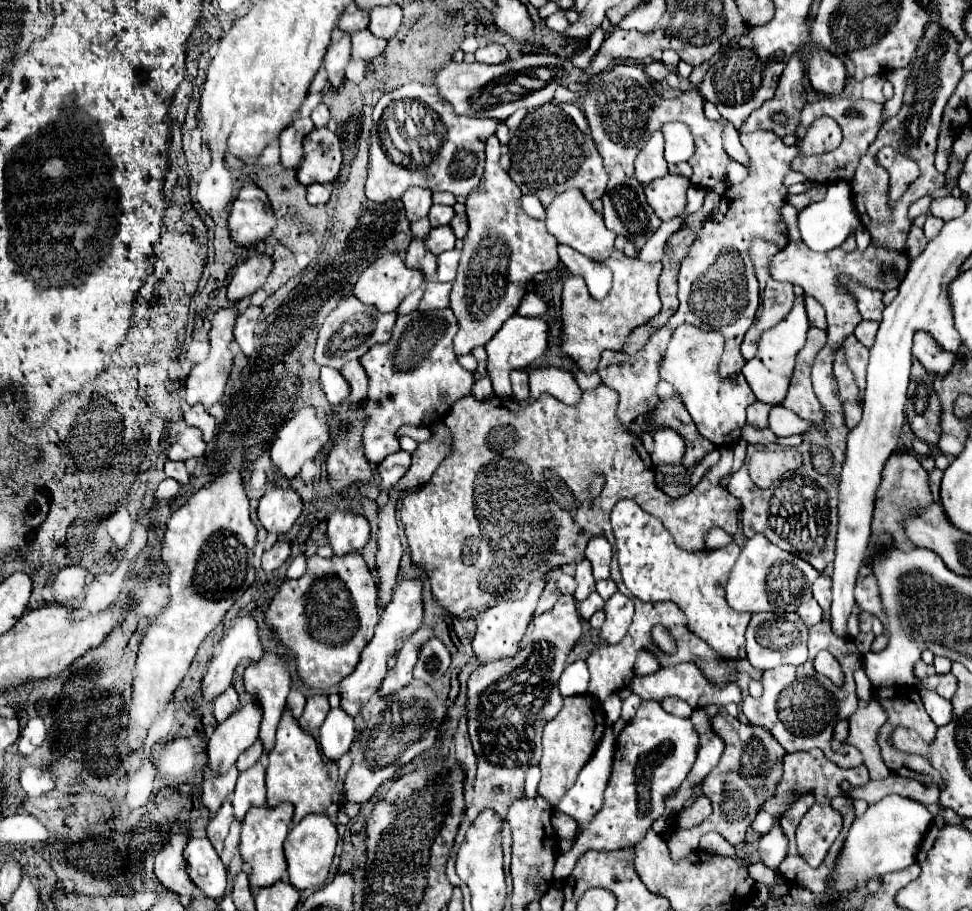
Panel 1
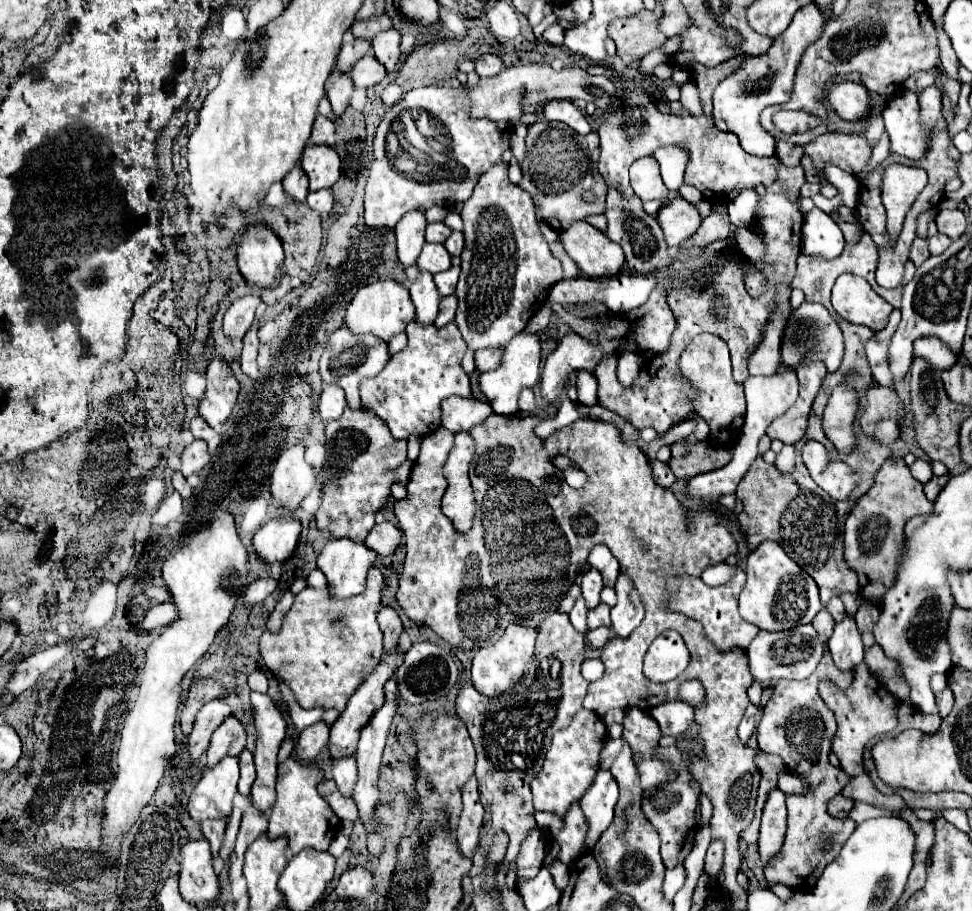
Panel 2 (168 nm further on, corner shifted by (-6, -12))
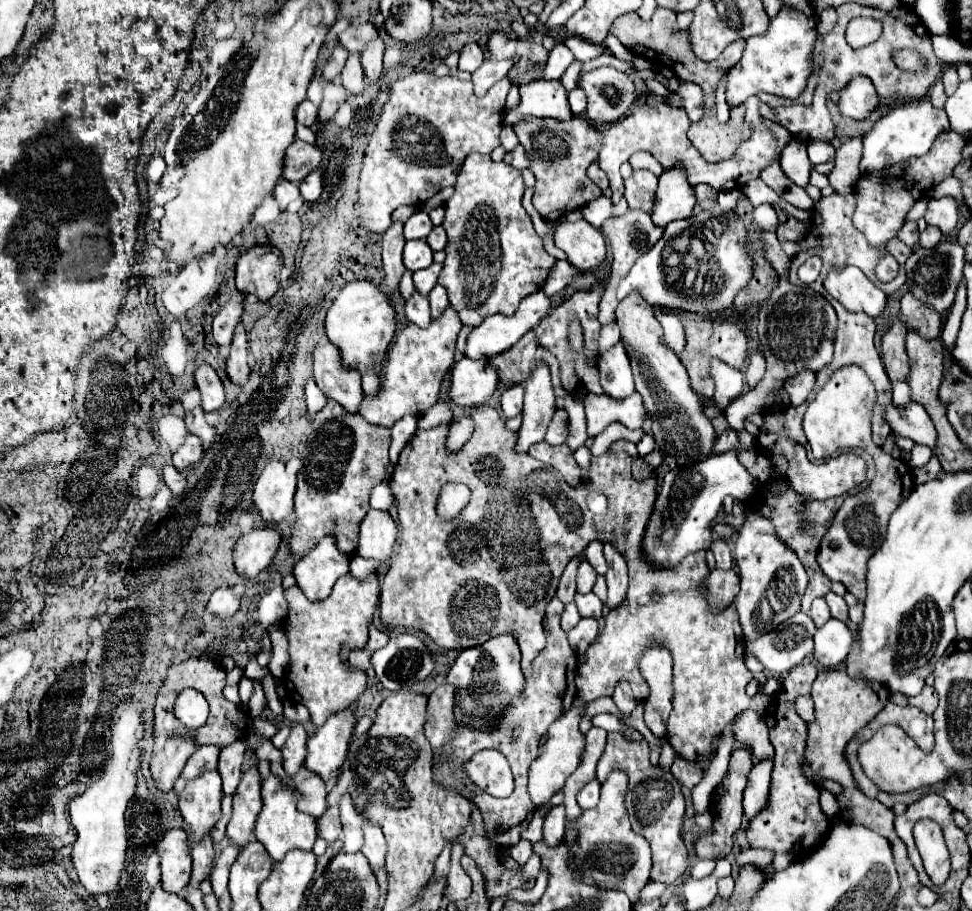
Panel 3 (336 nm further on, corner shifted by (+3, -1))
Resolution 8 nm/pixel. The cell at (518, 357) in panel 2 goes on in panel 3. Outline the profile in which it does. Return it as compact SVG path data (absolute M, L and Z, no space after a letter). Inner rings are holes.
M461 357L451 369L449 397L463 407L485 405L499 385L499 369L489 361L471 361Z

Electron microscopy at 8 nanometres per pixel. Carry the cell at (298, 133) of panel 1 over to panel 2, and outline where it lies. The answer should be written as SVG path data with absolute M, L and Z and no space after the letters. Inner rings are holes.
M296 166L296 168L284 178L282 186L284 186L284 192L286 192L292 200L296 200L296 202L306 202L308 178L304 176L304 172L302 172L300 166Z

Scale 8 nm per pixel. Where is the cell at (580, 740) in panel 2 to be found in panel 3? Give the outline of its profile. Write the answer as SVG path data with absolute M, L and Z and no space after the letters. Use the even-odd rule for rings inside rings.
M573 705L569 711L565 711L555 723L551 723L547 731L547 739L543 745L543 753L531 763L529 767L529 795L535 807L541 807L545 801L549 801L557 791L561 791L565 779L579 767L583 751L585 751L585 735L579 731L581 711L577 705Z

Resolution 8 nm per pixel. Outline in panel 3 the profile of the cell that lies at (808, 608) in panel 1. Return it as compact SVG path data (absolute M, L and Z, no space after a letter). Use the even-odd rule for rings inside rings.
M819 597L819 599L813 601L811 611L809 611L809 617L813 619L813 623L815 623L817 627L821 627L821 625L827 623L827 619L829 619L831 615L829 615L829 607L827 607L827 603L825 603L823 597Z

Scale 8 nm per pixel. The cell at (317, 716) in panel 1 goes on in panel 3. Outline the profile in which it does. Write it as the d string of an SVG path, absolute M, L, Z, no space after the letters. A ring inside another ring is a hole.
M295 723L293 729L291 729L291 735L287 737L285 745L281 747L283 759L285 759L285 771L287 771L291 777L299 771L299 767L301 767L303 761L305 761L307 739L309 739L309 735L307 735L305 727L303 727L301 723Z

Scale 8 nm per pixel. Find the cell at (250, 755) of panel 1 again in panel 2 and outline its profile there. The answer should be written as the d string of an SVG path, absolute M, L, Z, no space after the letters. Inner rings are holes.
M242 750L242 754L238 756L240 762L240 780L238 780L238 792L242 796L250 796L250 786L256 780L256 770L254 770L254 760L252 760L252 752L250 750Z

